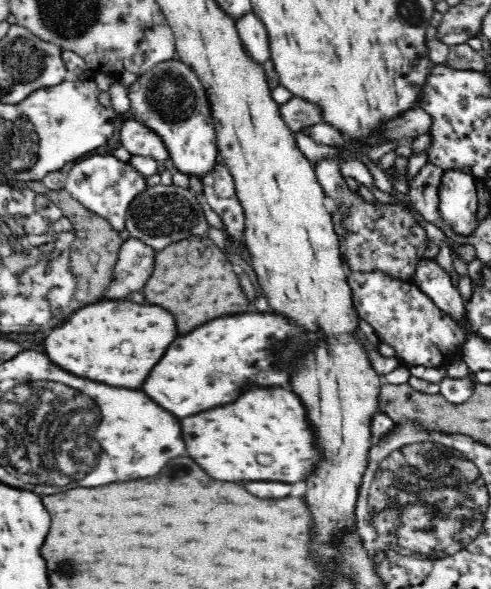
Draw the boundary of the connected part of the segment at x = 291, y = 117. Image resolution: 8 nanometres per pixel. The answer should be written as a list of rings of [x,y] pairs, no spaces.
[[[292,96],[288,103],[280,106],[280,116],[293,133],[301,131],[304,127],[323,122],[321,121],[322,112],[318,106],[296,96]]]

